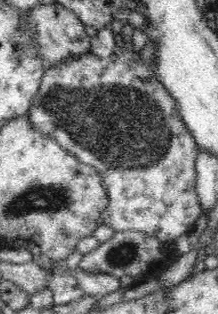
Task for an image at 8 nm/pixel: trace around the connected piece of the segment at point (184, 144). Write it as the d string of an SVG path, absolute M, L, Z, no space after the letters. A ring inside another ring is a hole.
M123 49L123 53L120 53L120 55L113 54L106 59L101 59L88 50L88 53L84 53L80 59L62 61L58 67L52 67L52 69L45 71L41 85L38 87L39 93L35 96L27 117L36 130L42 132L42 134L54 137L60 146L70 151L72 155L76 155L82 163L94 167L99 172L99 175L102 177L102 184L106 186L106 193L110 197L108 207L102 212L102 223L115 231L138 231L172 244L173 240L178 239L180 235L184 235L184 233L190 234L193 231L194 223L202 217L200 198L196 194L197 170L195 169L195 164L199 149L196 138L190 134L190 130L186 128L186 124L182 121L178 103L170 96L166 86L162 85L158 75L156 75L156 67L157 61L155 61L154 56L150 59L150 63L145 65L140 53L136 53L132 49Z

